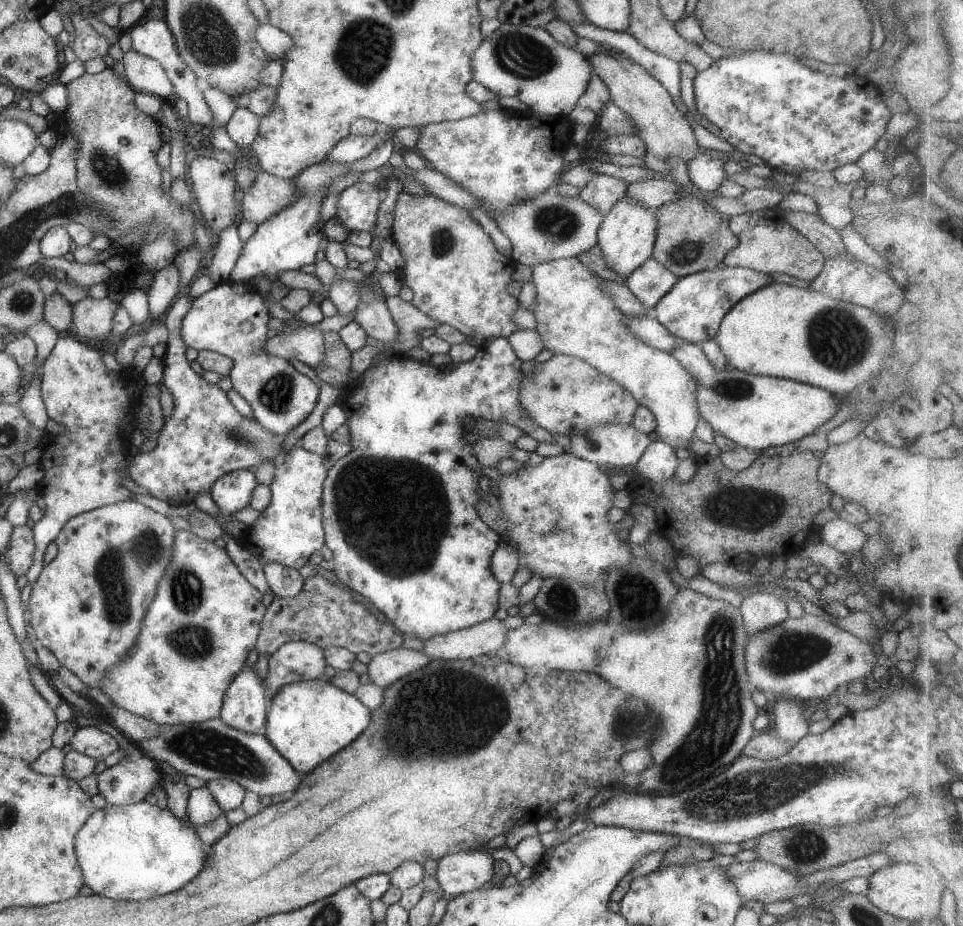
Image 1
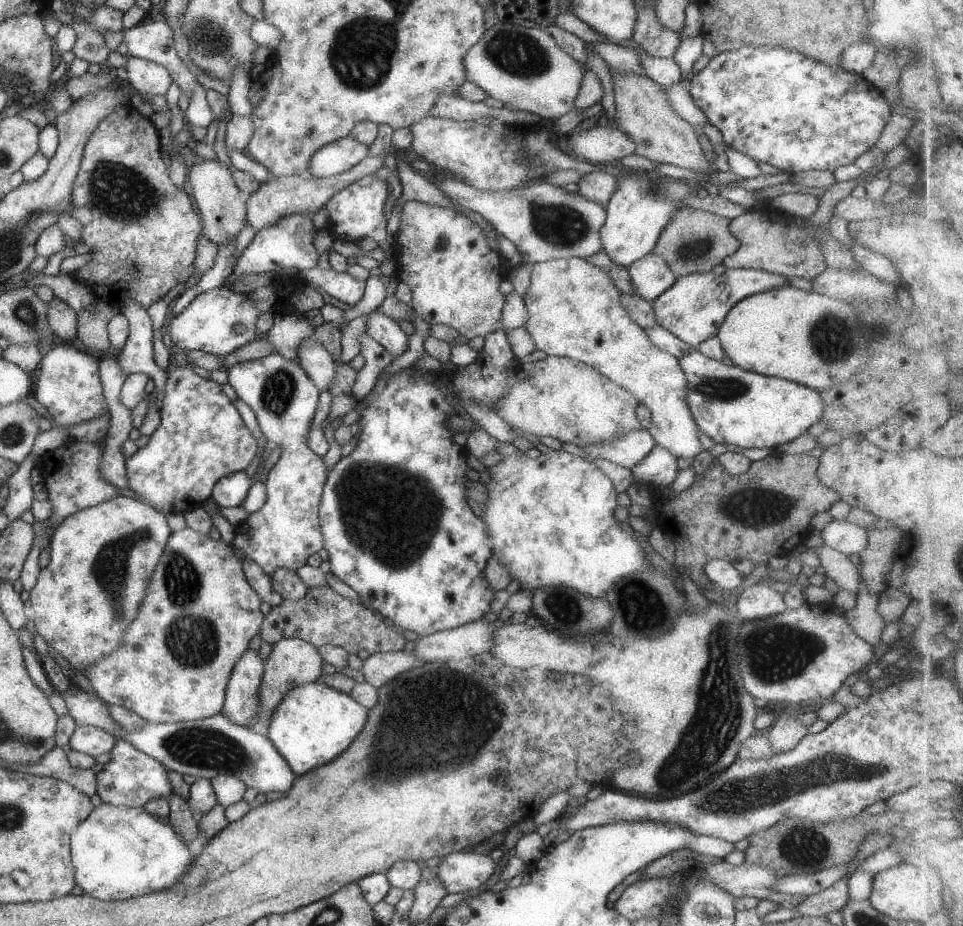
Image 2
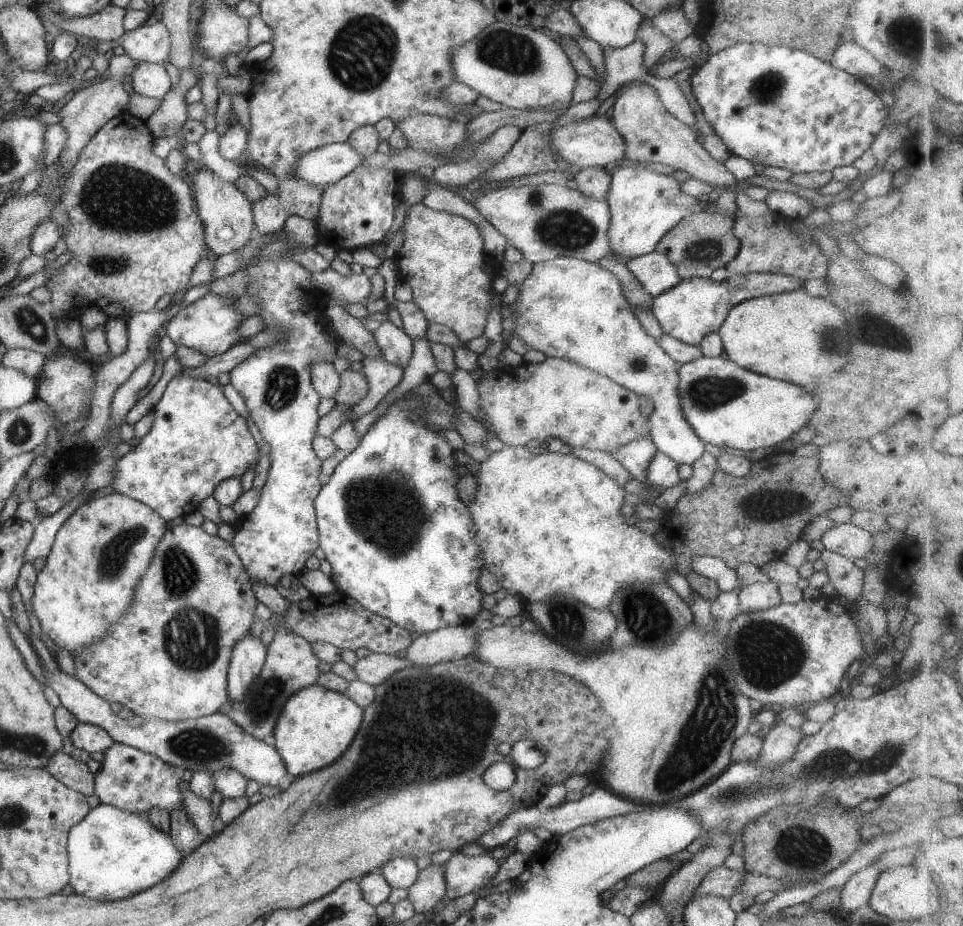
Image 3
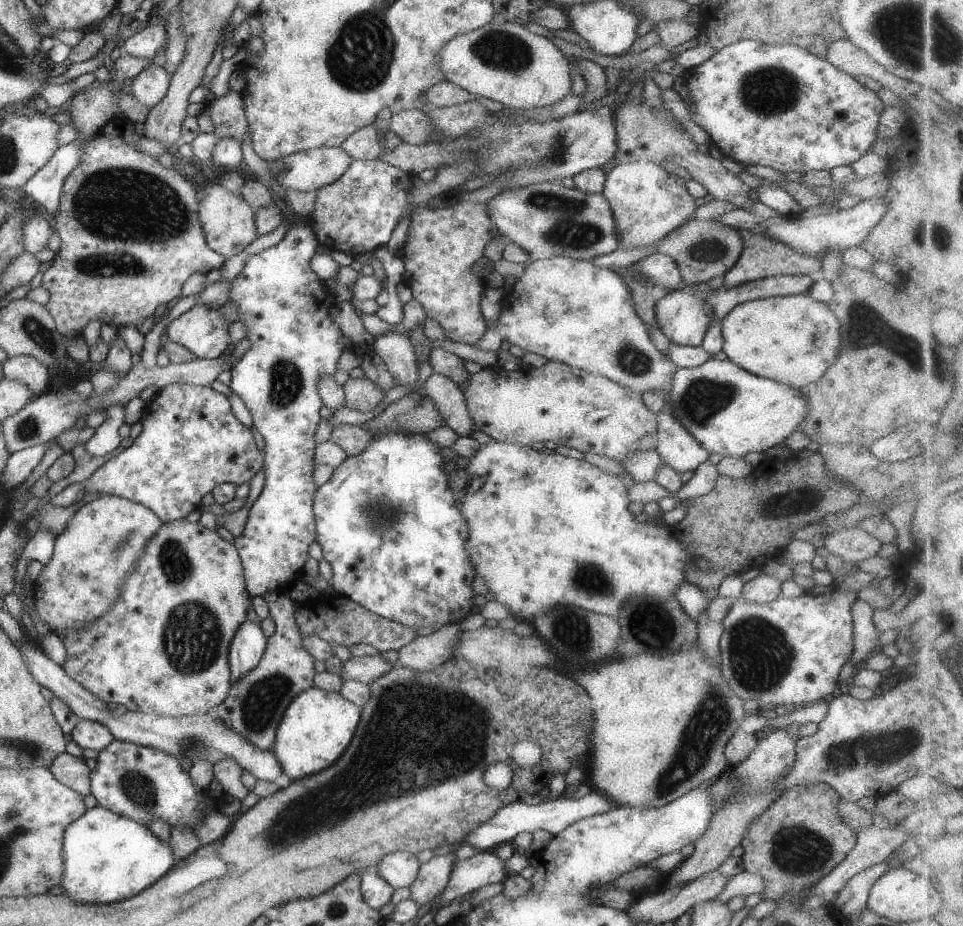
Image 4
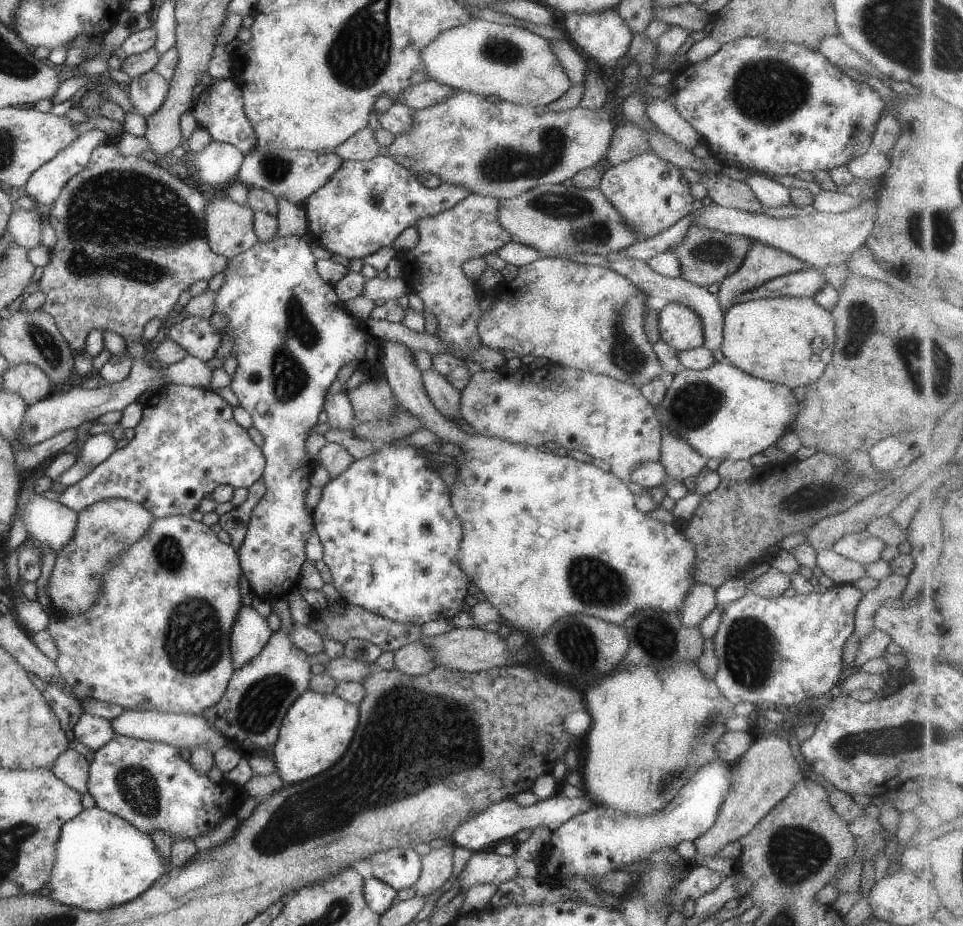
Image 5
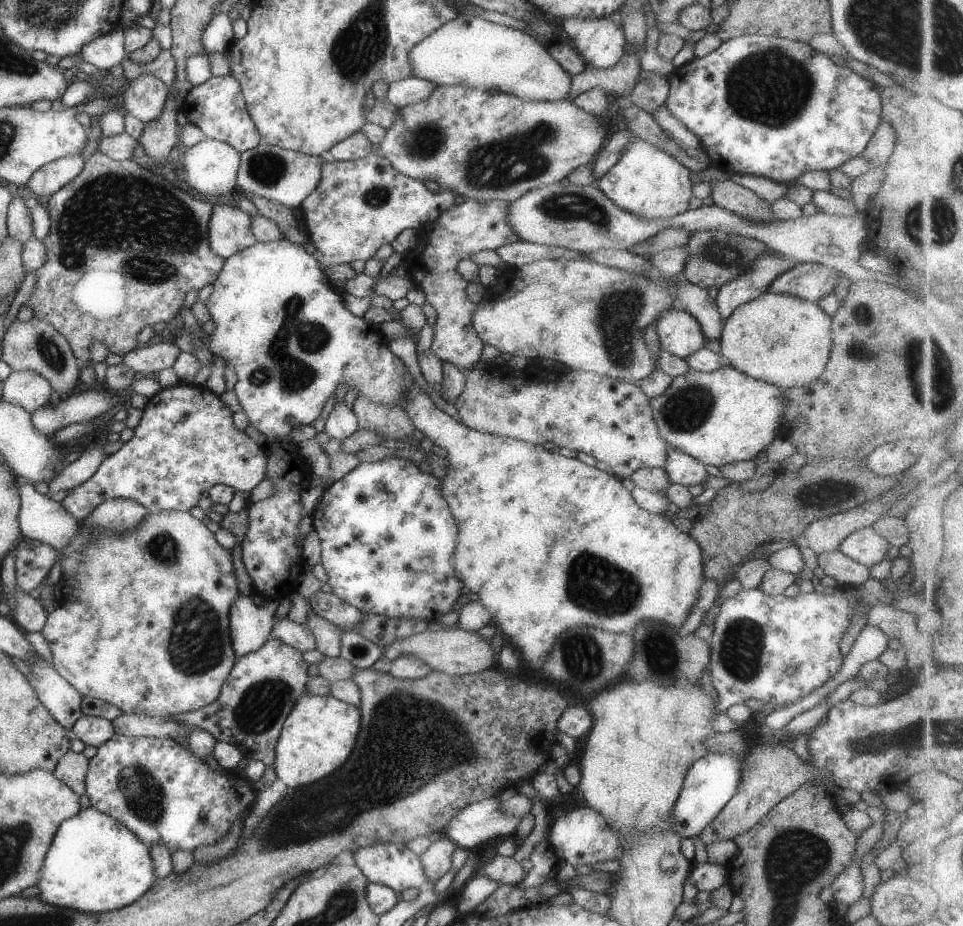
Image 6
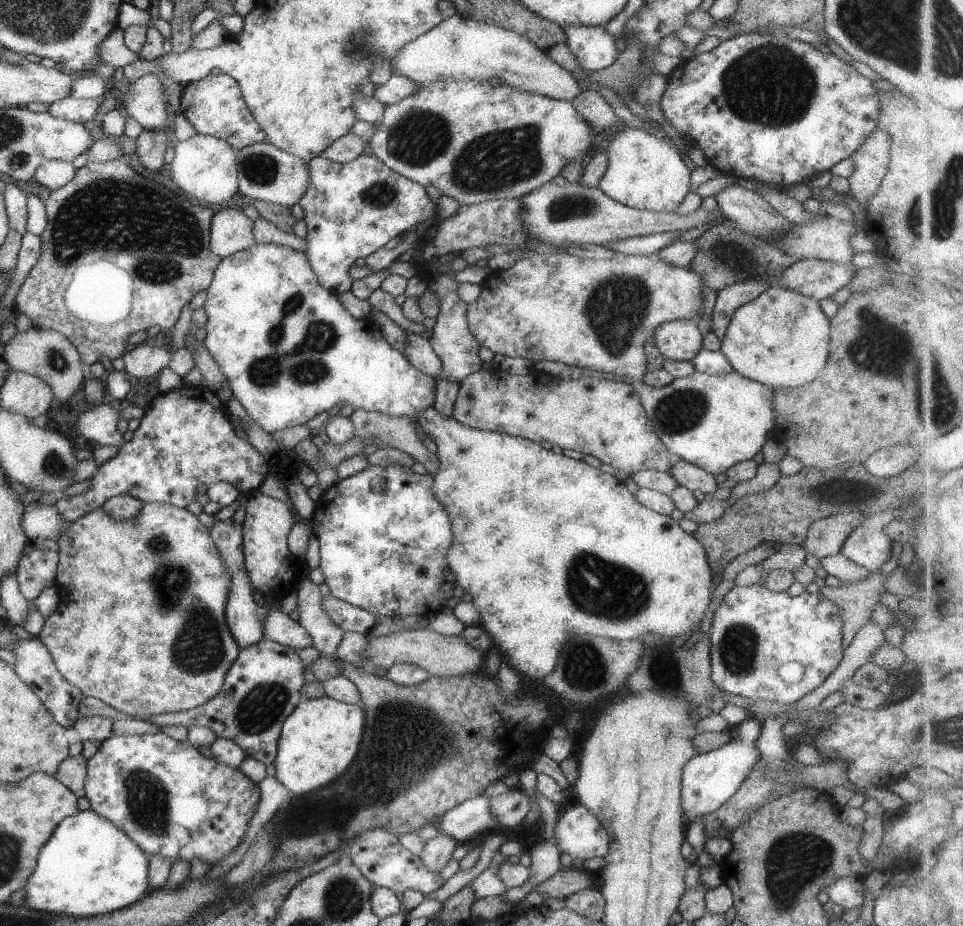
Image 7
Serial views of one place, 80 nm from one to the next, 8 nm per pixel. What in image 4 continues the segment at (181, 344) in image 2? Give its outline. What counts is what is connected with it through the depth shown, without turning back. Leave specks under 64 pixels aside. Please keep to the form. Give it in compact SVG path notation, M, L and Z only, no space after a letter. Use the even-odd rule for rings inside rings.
M195 304L170 321L165 334L172 343L190 350L197 359L214 359L229 345L229 324L219 307Z

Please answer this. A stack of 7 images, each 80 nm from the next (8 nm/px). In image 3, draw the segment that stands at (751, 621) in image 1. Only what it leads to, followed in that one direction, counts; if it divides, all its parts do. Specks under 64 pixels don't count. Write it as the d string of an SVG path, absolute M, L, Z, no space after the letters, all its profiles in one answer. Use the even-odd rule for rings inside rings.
M771 580L743 585L738 593L738 608L741 613L762 611L779 603L778 585Z

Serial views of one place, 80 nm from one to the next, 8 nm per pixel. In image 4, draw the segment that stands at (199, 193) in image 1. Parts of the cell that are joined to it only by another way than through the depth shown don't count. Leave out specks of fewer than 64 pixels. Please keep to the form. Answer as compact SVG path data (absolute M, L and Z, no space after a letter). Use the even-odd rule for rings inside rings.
M207 182L203 187L203 197L198 201L198 219L209 250L229 258L239 254L253 239L258 239L255 232L254 210L243 197L228 191L219 183Z

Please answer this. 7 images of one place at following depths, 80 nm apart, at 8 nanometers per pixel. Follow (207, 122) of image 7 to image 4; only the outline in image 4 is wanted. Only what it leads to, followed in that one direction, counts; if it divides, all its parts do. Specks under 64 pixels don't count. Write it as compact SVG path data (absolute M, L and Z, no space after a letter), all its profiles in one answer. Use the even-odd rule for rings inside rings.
M229 89L225 96L221 98L214 96L209 104L202 104L202 112L205 110L214 125L212 133L218 140L233 137L241 142L248 128L241 94Z

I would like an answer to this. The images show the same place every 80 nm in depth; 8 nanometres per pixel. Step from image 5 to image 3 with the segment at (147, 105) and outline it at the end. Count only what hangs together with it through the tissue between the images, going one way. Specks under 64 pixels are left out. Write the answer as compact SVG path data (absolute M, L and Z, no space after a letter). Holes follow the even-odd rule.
M138 62L130 74L131 92L151 98L162 98L171 82L165 68L157 63Z

